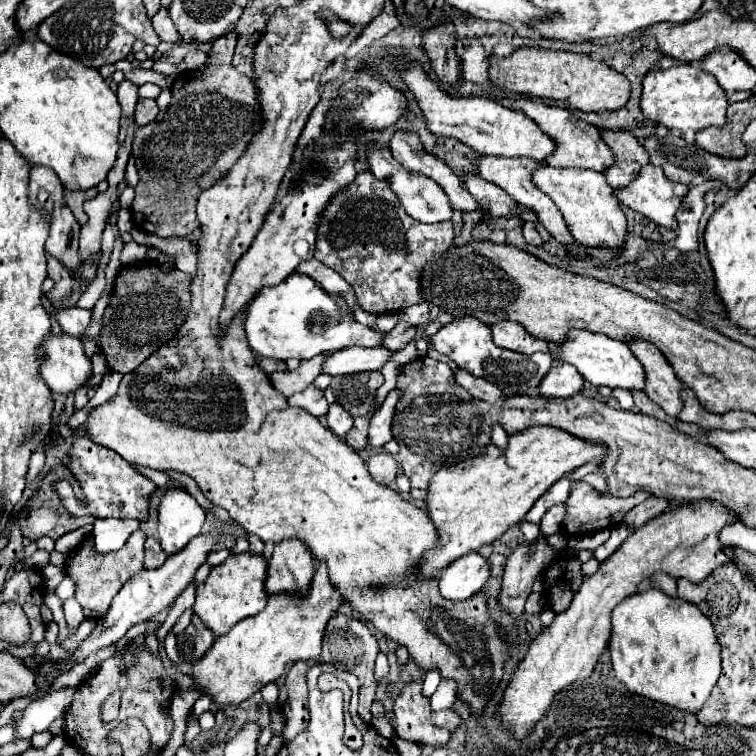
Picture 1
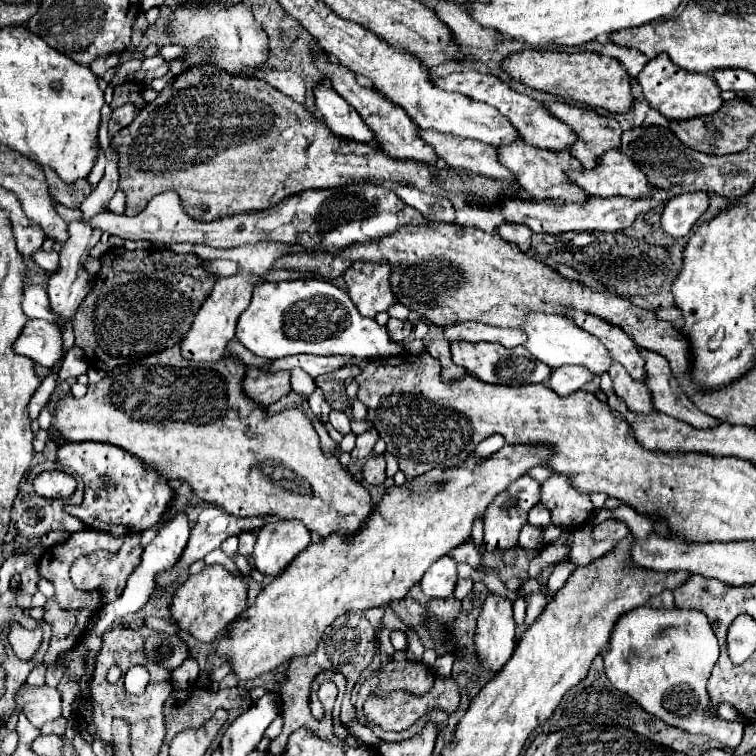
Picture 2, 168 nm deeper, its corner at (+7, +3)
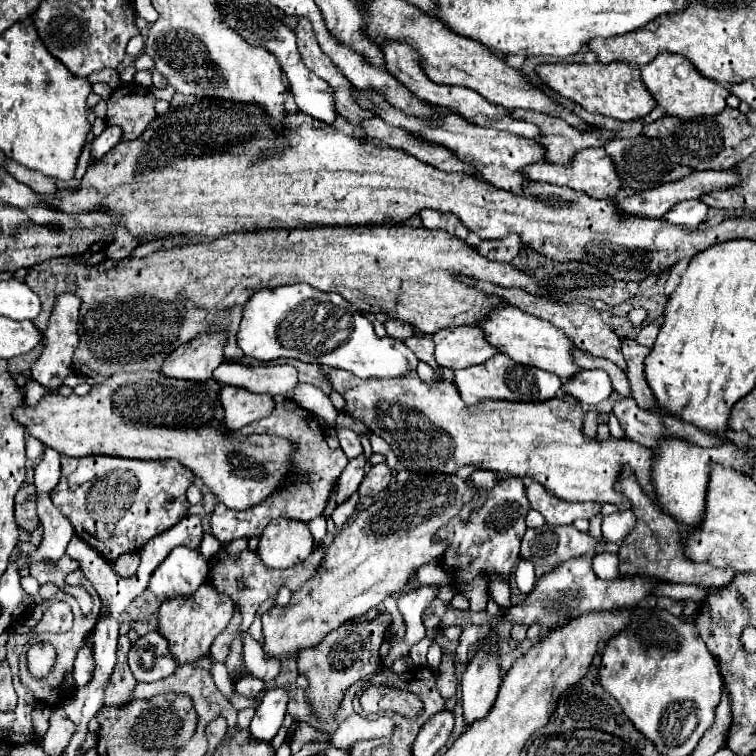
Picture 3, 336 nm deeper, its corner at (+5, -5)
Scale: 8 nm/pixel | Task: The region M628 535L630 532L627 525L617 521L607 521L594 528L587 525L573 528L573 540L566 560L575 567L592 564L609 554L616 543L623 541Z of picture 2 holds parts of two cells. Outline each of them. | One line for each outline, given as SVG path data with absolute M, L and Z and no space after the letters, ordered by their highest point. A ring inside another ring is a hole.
M607 521L592 529L593 541L612 541L619 543L623 538L630 535L627 525L617 521Z
M587 525L573 528L573 540L566 560L573 563L575 567L592 564L595 560L609 554L616 546L616 542L612 541L593 541L592 529Z

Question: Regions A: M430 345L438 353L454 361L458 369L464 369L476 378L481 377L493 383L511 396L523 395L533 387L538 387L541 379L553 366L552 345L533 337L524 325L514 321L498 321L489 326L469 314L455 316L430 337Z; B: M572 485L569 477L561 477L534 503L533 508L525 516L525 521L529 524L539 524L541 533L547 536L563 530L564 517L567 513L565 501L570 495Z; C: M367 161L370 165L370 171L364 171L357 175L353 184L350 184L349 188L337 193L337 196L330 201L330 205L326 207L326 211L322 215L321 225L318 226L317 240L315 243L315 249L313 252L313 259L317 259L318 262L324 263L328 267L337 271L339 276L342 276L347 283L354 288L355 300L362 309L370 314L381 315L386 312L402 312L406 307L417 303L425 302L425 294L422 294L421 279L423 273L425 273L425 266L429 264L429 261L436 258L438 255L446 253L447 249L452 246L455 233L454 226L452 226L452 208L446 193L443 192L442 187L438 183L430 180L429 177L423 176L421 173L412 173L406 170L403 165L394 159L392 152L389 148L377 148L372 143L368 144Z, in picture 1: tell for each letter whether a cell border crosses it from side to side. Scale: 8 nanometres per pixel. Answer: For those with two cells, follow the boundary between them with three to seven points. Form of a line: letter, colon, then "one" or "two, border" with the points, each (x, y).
A: two, border (491, 326), (491, 339), (500, 347), (525, 354), (537, 351), (550, 352)
B: two, border (564, 504), (558, 503), (551, 507), (541, 517), (539, 523)
C: two, border (370, 170), (375, 178), (386, 183), (401, 207), (414, 218), (425, 223), (449, 220)

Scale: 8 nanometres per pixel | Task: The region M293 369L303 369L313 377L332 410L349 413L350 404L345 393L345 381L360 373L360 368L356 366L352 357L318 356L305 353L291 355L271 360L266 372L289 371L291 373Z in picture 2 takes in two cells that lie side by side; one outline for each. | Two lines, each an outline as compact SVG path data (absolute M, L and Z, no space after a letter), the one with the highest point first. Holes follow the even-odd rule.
M304 353L271 360L266 372L289 371L291 373L293 369L303 369L314 379L352 362L354 362L352 357L318 356Z
M356 362L340 366L337 370L324 375L319 375L314 378L318 388L323 391L323 395L331 405L332 410L346 411L349 413L350 404L348 403L348 396L345 393L345 381L354 376L359 375L360 368L356 366Z

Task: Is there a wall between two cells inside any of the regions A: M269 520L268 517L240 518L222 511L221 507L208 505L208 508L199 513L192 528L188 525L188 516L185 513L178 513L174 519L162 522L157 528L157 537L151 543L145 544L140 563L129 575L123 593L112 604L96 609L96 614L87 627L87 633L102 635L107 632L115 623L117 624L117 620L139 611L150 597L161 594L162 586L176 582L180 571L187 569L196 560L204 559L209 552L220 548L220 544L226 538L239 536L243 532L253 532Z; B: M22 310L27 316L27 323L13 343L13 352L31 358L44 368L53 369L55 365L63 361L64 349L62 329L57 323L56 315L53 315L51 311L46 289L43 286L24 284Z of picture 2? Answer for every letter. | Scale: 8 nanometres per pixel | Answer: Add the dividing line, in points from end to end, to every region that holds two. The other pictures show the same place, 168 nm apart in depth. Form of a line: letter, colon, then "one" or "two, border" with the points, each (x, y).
A: two, border (191, 528), (186, 546), (179, 560), (156, 581), (153, 595)
B: two, border (27, 319), (41, 318), (56, 322)

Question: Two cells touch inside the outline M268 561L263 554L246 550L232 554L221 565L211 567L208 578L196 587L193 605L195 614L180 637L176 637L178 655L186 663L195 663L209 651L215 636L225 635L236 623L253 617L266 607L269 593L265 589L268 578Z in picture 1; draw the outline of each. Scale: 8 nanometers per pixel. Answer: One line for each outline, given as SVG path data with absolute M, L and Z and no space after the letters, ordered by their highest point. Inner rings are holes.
M246 550L232 554L221 565L211 567L208 578L196 587L193 610L206 624L214 636L225 635L236 623L253 617L266 607L269 593L265 589L268 578L268 561L263 554Z
M197 614L192 616L192 621L184 629L180 637L176 637L178 655L186 663L195 663L202 659L202 656L209 651L214 644L214 632L206 626Z

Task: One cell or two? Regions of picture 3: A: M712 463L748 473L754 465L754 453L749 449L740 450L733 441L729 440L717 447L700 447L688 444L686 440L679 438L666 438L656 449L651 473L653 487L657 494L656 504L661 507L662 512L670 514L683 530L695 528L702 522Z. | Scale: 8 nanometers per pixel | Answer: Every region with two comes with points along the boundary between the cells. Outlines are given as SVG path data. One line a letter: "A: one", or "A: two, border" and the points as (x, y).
A: one

